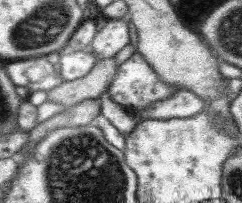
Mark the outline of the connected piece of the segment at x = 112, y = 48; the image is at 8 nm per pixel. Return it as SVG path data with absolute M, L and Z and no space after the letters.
M114 18L108 20L104 27L93 39L92 50L89 50L96 58L108 59L118 55L126 45L130 43L130 27L128 18Z

